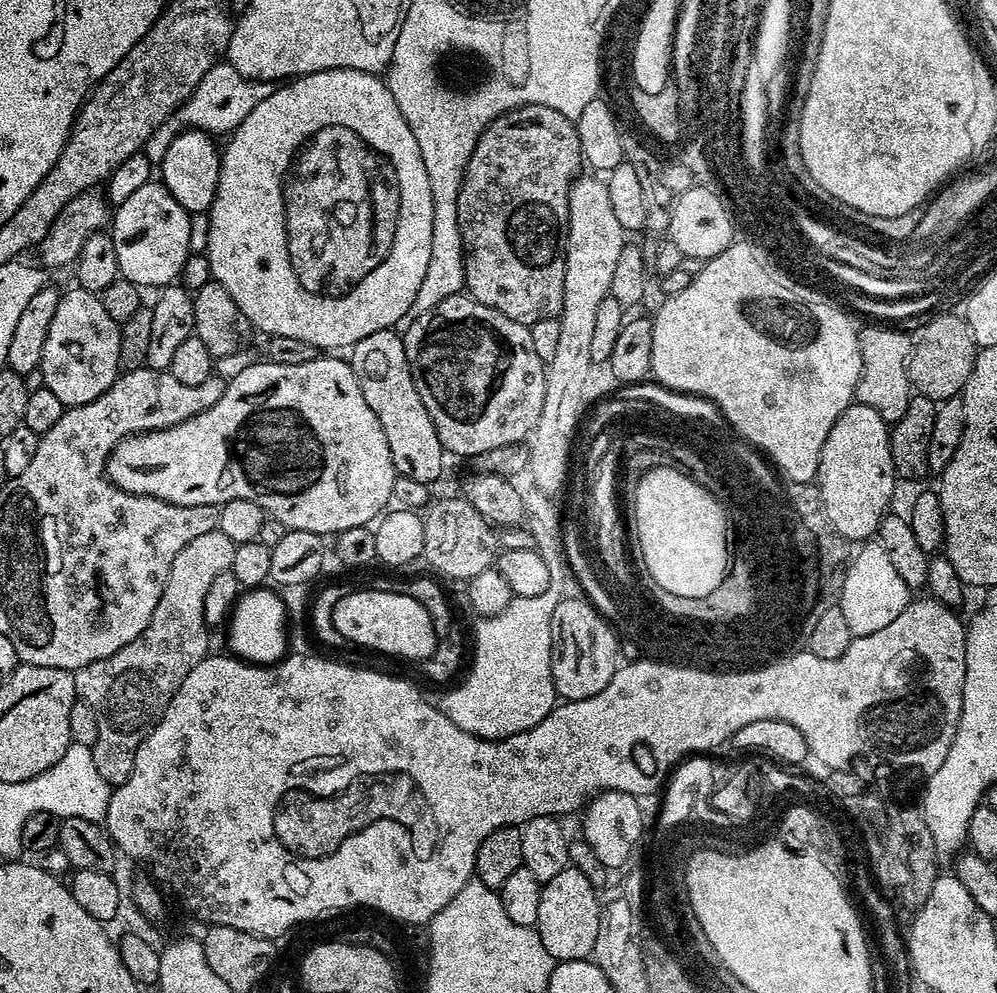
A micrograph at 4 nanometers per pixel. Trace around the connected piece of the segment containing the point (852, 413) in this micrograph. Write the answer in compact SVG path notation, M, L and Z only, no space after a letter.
M853 402L840 415L838 422L834 422L822 446L818 487L824 503L823 511L833 530L845 541L864 542L875 537L884 517L889 515L888 503L898 485L890 454L889 431L889 421L870 410L870 406Z

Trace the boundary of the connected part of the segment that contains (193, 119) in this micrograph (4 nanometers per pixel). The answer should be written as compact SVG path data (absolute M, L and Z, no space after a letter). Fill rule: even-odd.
M218 62L203 75L202 81L179 110L151 135L142 151L145 156L149 156L152 152L165 155L166 150L170 148L170 143L174 142L174 138L184 129L206 132L212 136L230 134L241 124L242 119L258 106L258 103L273 93L275 87L273 81L246 79L244 75L234 70L232 64Z

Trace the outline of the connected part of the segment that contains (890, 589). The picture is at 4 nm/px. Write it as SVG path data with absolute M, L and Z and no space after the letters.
M878 542L865 543L861 548L864 549L857 556L855 553L847 565L838 597L838 607L851 622L853 636L874 634L874 630L894 622L894 618L898 618L898 614L902 614L910 602L910 590L906 582L902 582L898 570L894 570L894 562L890 562L888 551Z

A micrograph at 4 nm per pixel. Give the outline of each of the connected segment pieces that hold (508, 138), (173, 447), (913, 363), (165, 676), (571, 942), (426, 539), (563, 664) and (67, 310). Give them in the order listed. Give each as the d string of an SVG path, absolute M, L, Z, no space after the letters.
M523 104L520 108L513 108L511 112L505 112L499 116L492 125L480 135L480 141L474 146L474 154L470 154L470 162L464 171L464 181L458 190L458 226L464 243L464 286L467 295L472 296L482 306L490 306L498 310L498 314L506 314L519 324L531 326L539 320L550 320L559 317L563 309L563 278L566 274L565 237L568 235L568 195L572 184L582 172L582 157L580 155L580 143L576 133L575 123L567 120L558 110L550 106L538 106L537 104Z
M320 354L310 362L298 362L298 366L282 366L271 362L246 365L233 380L229 379L225 383L222 398L218 398L218 402L214 402L214 406L210 406L202 414L169 428L137 432L134 436L126 436L120 440L108 456L108 461L102 465L103 475L114 486L132 496L153 496L178 506L219 506L234 498L246 498L246 502L258 502L264 513L271 519L282 522L290 530L335 534L342 530L371 525L389 507L392 499L397 477L394 458L390 458L390 445L386 443L386 434L382 434L382 422L378 422L374 410L370 410L370 406L366 406L366 398L362 398L362 386L358 386L358 378L354 378L351 363L347 359L335 360L332 356L335 355Z
M944 310L932 317L933 320L928 320L921 326L920 333L915 333L912 353L908 355L908 377L919 395L939 402L963 393L974 370L978 349L974 342L974 334L963 315Z
M218 530L207 532L200 535L199 538L193 538L192 541L186 542L186 546L182 546L182 550L178 550L178 558L174 558L174 562L170 566L170 574L166 578L166 586L162 590L162 598L158 598L158 606L154 606L154 614L150 618L146 630L142 630L142 634L134 642L130 642L130 646L122 646L122 650L118 650L118 654L114 654L105 660L90 662L90 666L82 666L75 669L74 686L76 687L77 697L84 700L86 706L90 706L90 710L94 710L94 714L98 714L98 738L92 743L91 747L94 754L94 766L98 766L98 774L102 774L102 778L106 778L106 782L110 786L121 784L126 782L126 778L130 778L130 770L134 770L134 754L138 754L138 746L142 746L142 742L150 735L152 728L159 722L160 715L166 710L170 698L178 690L178 686L182 686L182 678L186 678L186 674L190 674L190 670L194 670L194 666L198 666L198 662L202 662L204 657L209 655L208 632L210 632L210 625L205 622L202 614L202 606L206 602L206 589L212 585L215 576L231 569L234 562L235 549L236 544L230 542L230 538L226 538L226 534L222 534Z
M567 866L554 878L544 882L540 893L542 899L538 902L535 930L553 961L589 959L594 950L599 924L600 896L596 887L590 884L590 880L580 870Z
M448 496L445 500L433 499L427 505L423 513L422 560L433 568L431 571L437 577L445 576L448 580L467 582L474 578L474 574L482 574L482 570L493 567L498 555L498 532L482 514L478 514L469 500L456 496Z
M587 598L567 599L552 606L550 618L552 643L552 681L561 701L594 698L614 678L618 667L618 636Z
M72 286L69 292L65 291L61 295L58 302L58 310L54 310L54 319L50 321L50 330L46 333L46 342L42 345L42 362L40 369L45 379L44 387L51 390L51 392L58 397L58 402L62 402L65 408L73 408L79 404L86 402L94 402L94 398L98 398L98 394L102 394L116 381L117 375L120 372L120 363L118 362L118 346L120 345L120 325L114 322L114 318L110 318L110 314L106 314L106 306L102 306L99 295L95 292L87 292L85 288L79 286Z

